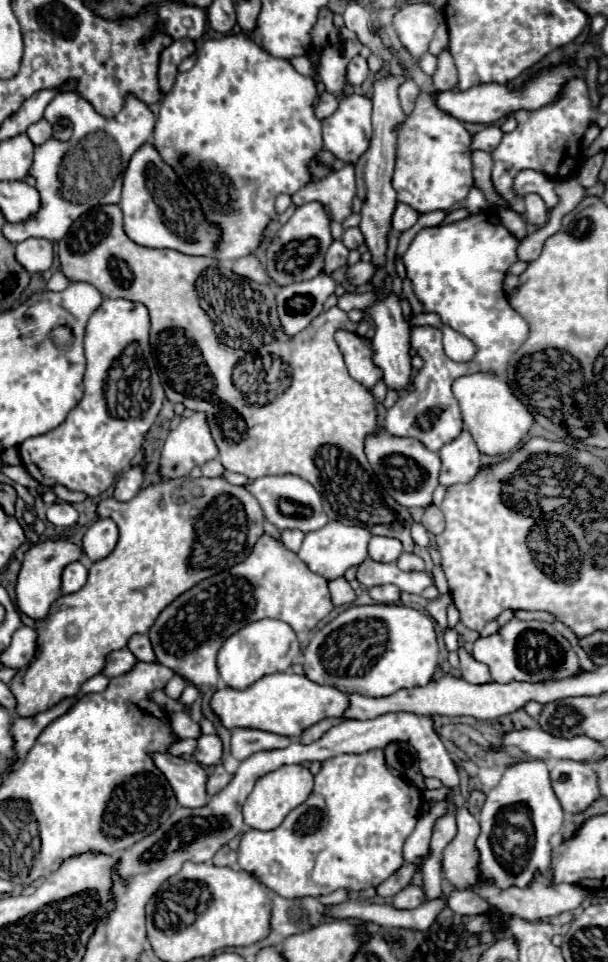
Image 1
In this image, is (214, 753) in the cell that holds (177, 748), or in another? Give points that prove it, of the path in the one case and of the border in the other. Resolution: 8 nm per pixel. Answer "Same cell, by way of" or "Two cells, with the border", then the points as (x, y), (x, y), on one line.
Two cells, with the border (192, 758), (194, 751), (196, 751), (196, 747), (198, 746), (197, 739)

